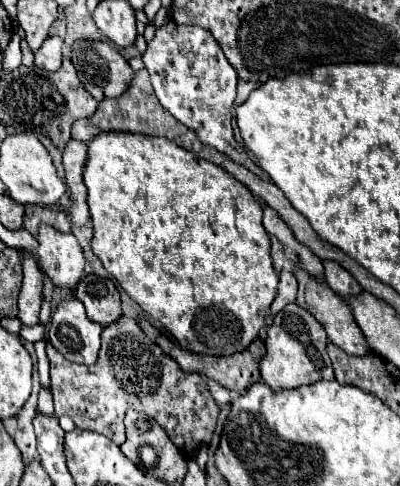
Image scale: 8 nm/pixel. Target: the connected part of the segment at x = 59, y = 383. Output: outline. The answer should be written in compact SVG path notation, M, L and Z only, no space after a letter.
M122 316L102 331L102 347L96 365L78 365L64 359L48 341L46 355L50 359L50 391L56 415L68 415L78 429L106 435L116 445L124 443L124 415L128 409L144 411L156 417L170 441L188 457L200 445L208 445L216 429L218 405L212 399L202 375L186 373L138 327L136 319Z

